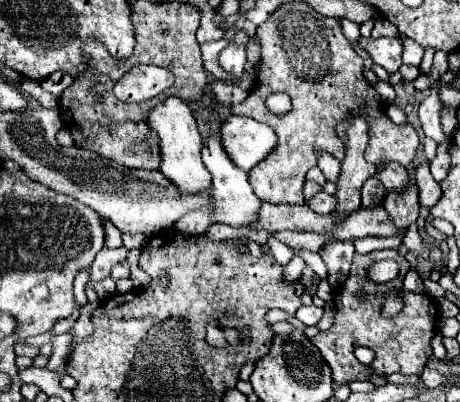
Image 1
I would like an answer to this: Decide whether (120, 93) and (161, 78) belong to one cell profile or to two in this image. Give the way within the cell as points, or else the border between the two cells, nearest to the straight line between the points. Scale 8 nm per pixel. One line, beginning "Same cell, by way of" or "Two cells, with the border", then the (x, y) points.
Same cell, by way of (128, 85)

